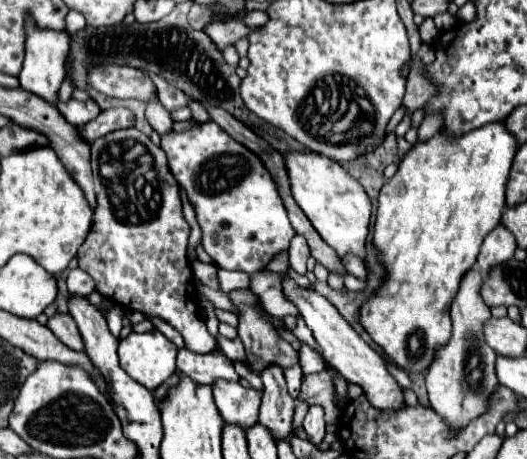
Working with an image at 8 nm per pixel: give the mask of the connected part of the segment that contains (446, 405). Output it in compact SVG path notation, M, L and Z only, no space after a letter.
M468 269L468 273L460 281L460 289L452 301L450 317L452 317L452 337L446 345L434 355L430 369L426 371L426 387L430 405L440 413L454 429L460 429L468 421L476 419L480 413L486 411L486 399L498 385L494 373L496 353L486 345L482 337L482 325L490 319L490 307L478 297L478 289L482 287L482 275L478 269Z

